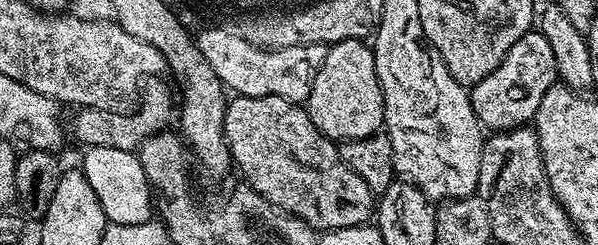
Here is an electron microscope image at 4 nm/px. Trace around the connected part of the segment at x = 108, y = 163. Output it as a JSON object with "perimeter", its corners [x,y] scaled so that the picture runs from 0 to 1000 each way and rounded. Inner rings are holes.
{"perimeter":[[[149,600],[142,624],[134,690],[147,751],[154,751],[154,784],[161,784],[179,910],[241,914],[253,902],[261,857],[261,808],[229,624],[174,600]]]}

